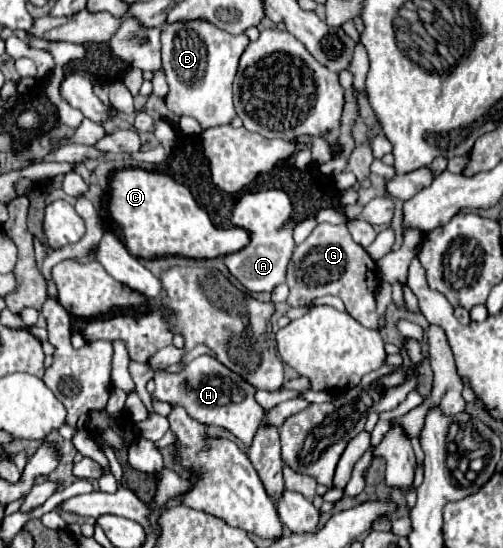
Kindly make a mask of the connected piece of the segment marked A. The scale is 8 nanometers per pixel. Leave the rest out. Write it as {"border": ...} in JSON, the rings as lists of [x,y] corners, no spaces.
{"border":[[[269,189],[263,192],[243,194],[231,210],[231,222],[239,228],[249,230],[250,242],[240,251],[224,257],[224,263],[245,288],[251,292],[271,292],[275,286],[285,282],[287,264],[295,250],[293,230],[285,225],[291,219],[293,204],[283,190]]]}

